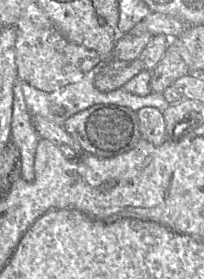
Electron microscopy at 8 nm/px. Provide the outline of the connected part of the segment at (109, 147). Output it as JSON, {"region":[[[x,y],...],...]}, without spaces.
{"region":[[[94,105],[69,117],[63,127],[79,143],[83,153],[98,157],[127,152],[142,138],[137,113],[118,105]]]}

